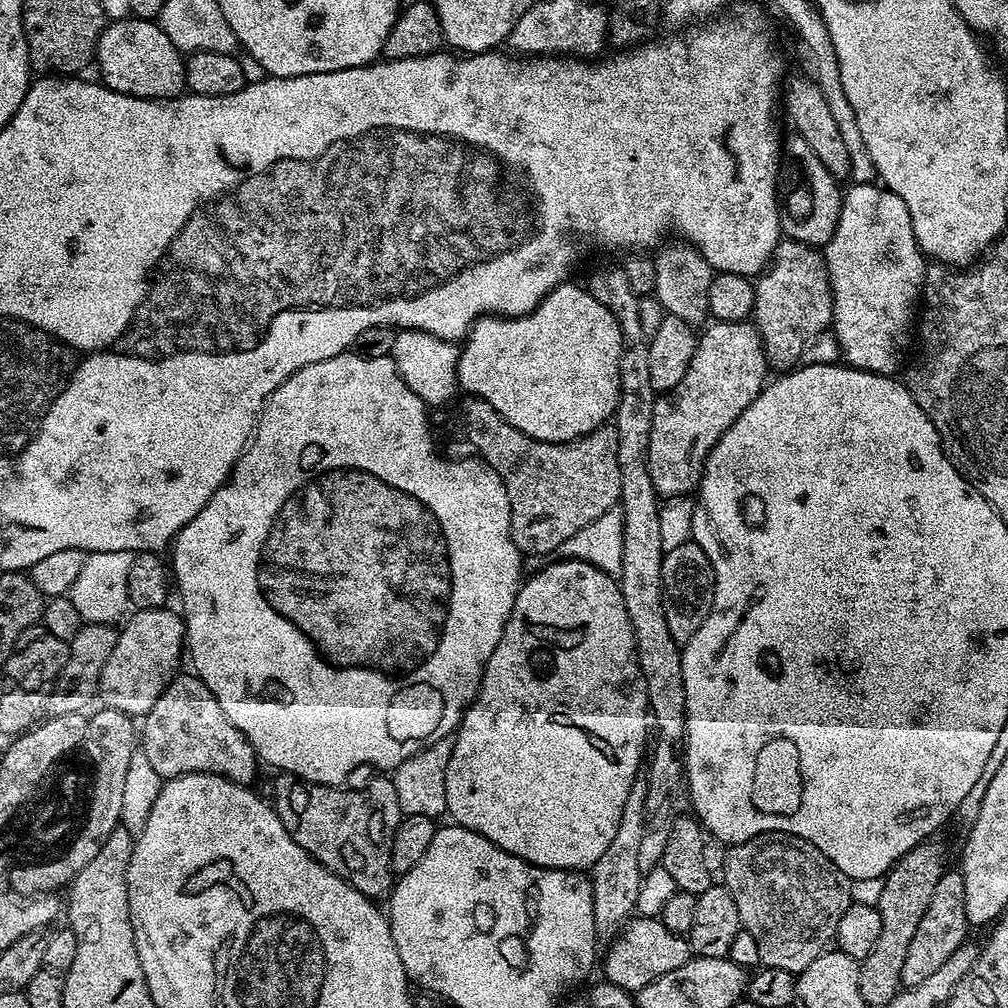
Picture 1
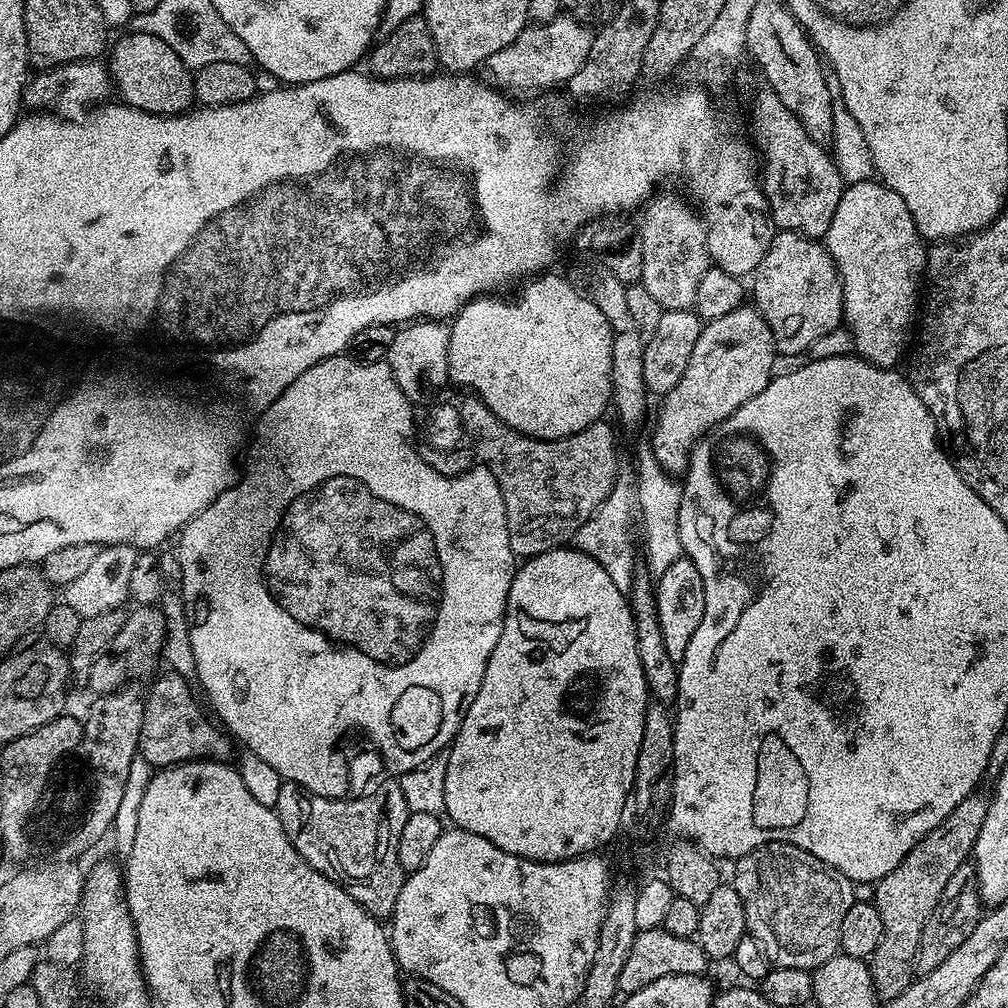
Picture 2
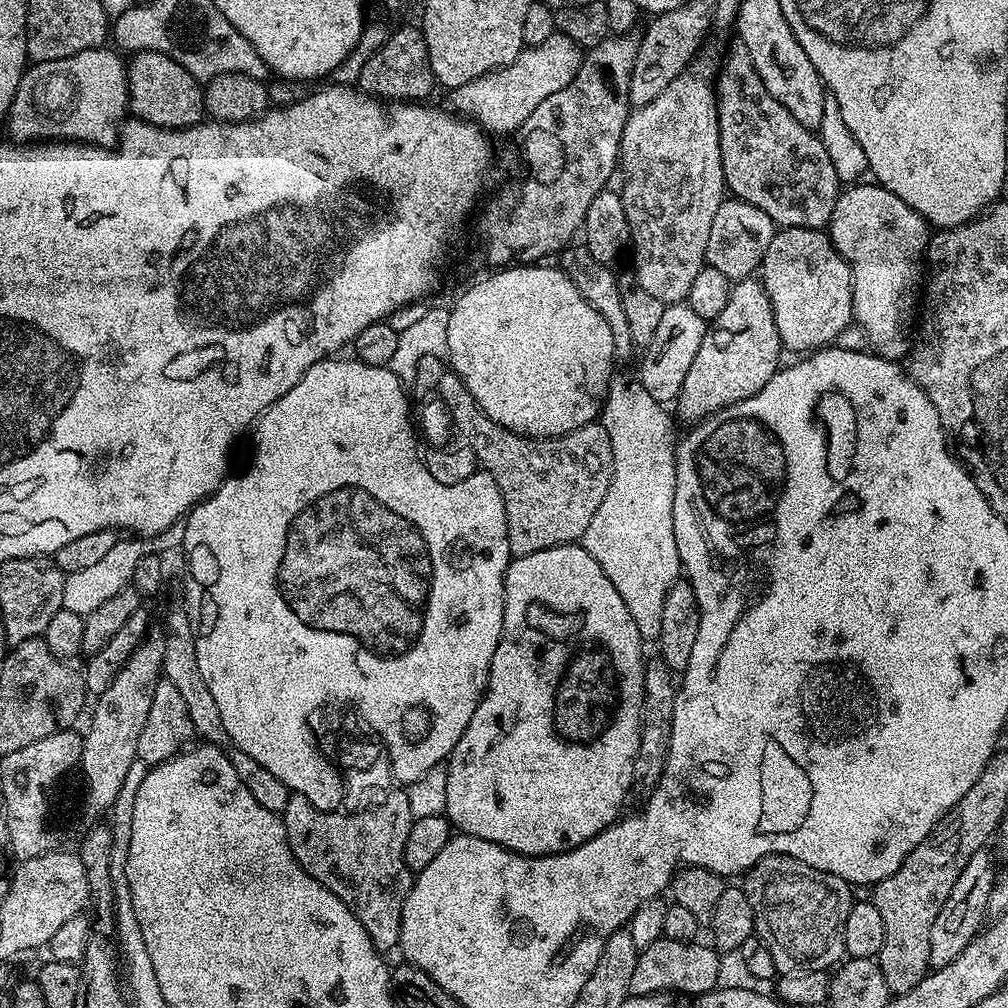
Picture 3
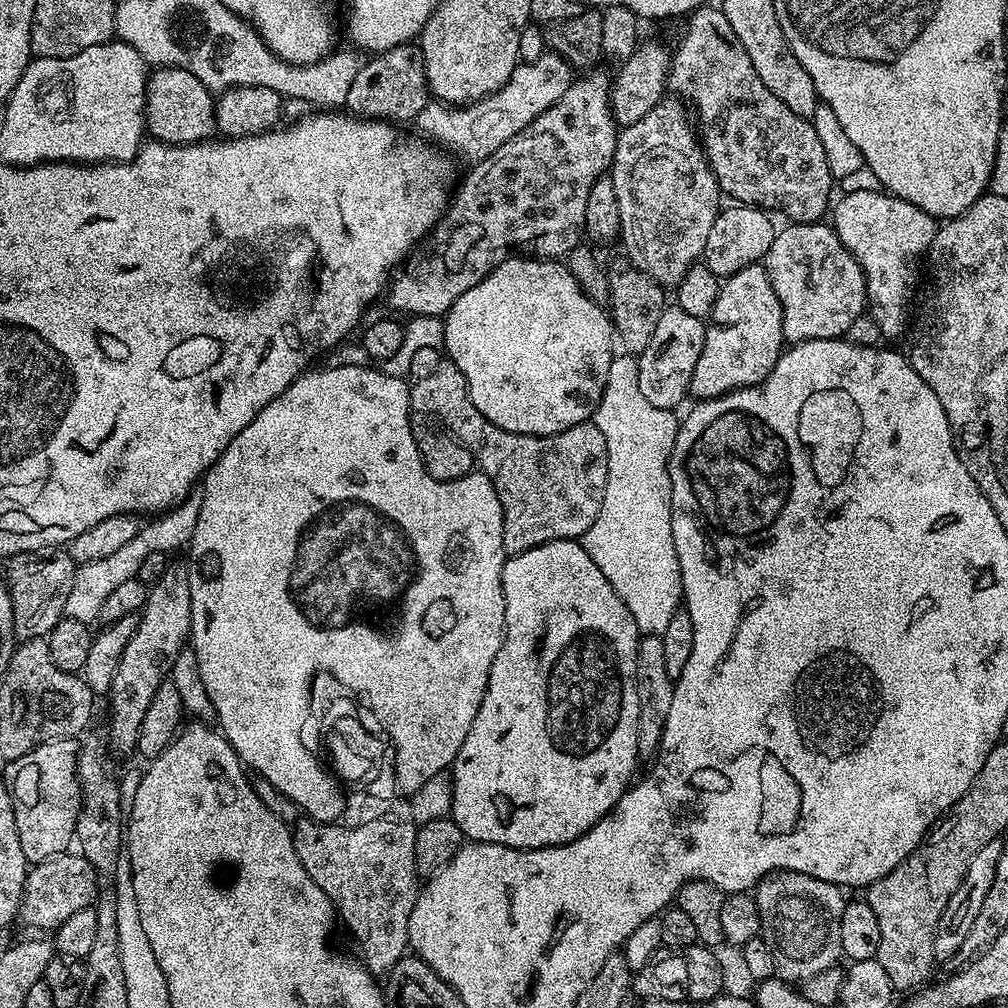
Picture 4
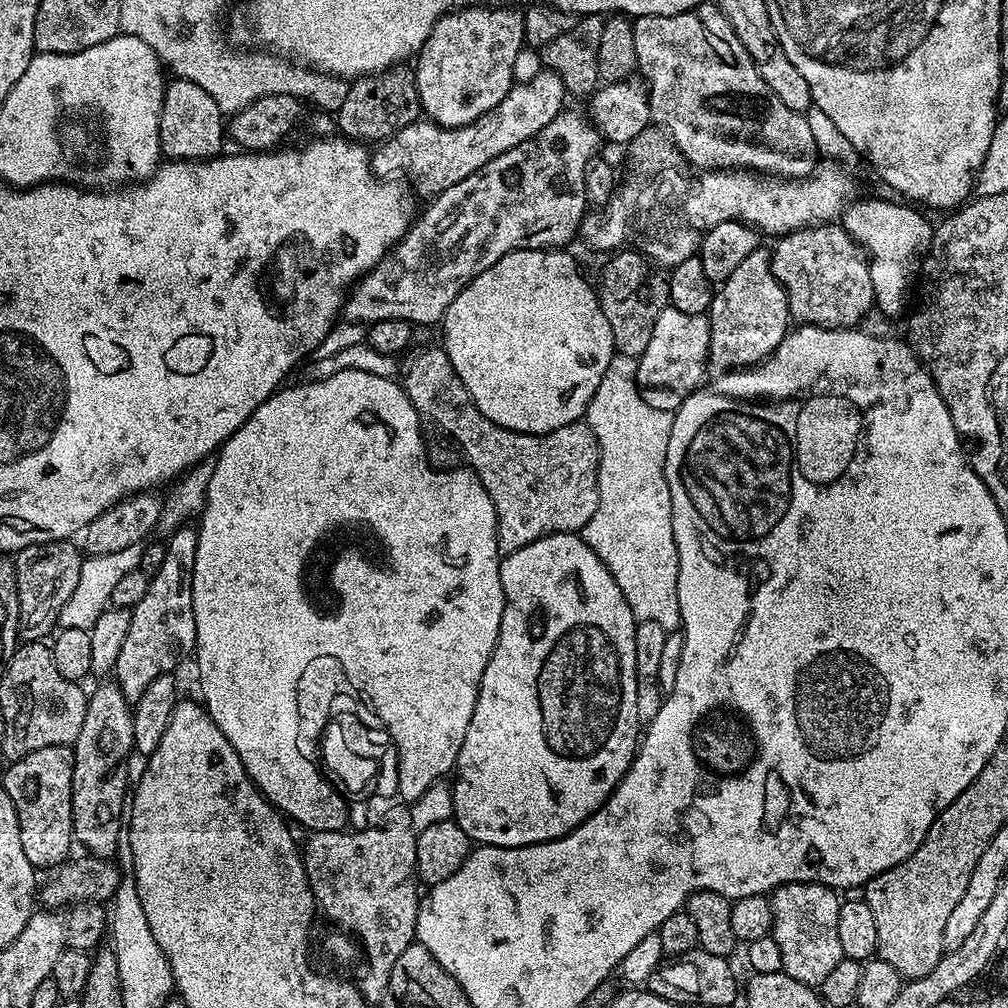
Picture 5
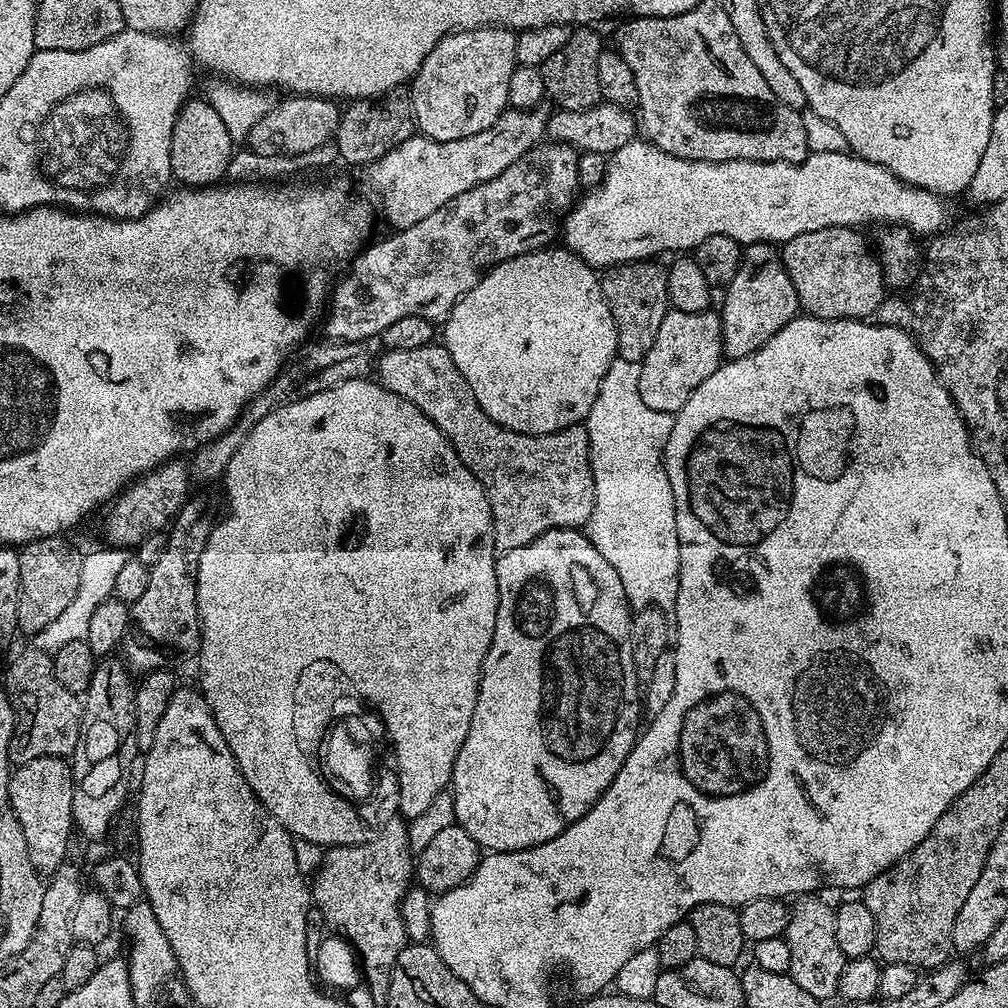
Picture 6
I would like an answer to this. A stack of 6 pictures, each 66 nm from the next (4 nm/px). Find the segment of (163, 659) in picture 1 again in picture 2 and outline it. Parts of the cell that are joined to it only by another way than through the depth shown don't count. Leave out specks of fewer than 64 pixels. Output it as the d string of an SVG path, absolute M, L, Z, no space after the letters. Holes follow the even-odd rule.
M136 606L128 612L122 630L118 630L118 638L114 638L114 646L110 646L106 655L94 662L94 670L90 670L88 675L87 687L92 687L96 696L121 691L125 686L131 685L128 684L131 680L140 680L148 675L151 677L157 671L155 668L160 664L164 635L168 632L168 620L162 609L160 606Z

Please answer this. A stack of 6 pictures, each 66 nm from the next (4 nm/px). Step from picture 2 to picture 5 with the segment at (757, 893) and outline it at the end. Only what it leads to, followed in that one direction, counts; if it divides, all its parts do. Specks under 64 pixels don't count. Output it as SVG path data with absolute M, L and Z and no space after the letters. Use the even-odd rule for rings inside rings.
M784 884L775 888L770 894L772 901L772 931L770 935L778 942L778 950L782 950L782 966L784 973L790 978L798 978L798 982L820 985L825 978L844 959L842 942L838 942L838 910L842 900L833 889L824 884Z

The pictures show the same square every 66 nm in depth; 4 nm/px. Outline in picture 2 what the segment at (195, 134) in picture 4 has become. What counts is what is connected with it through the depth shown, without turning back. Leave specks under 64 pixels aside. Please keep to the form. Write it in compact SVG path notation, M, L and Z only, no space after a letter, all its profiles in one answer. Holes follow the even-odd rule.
M135 30L130 34L111 45L106 60L111 83L115 91L116 88L120 91L119 99L131 108L153 112L156 116L179 116L189 111L196 95L192 85L193 69L187 68L182 58L178 58L178 54L174 54L174 50L170 50L162 38L154 38L153 35Z

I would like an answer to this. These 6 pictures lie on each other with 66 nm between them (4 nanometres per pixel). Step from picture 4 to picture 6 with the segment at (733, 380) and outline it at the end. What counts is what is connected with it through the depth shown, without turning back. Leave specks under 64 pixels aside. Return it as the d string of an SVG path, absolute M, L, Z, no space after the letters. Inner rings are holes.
M749 244L743 249L738 274L723 289L724 305L718 308L724 355L728 360L754 354L782 326L795 320L801 311L794 282L786 274L781 253L770 244Z

